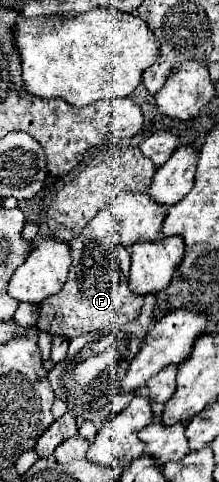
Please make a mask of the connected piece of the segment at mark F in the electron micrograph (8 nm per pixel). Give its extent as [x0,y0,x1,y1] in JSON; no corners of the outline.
[37,206,143,338]

